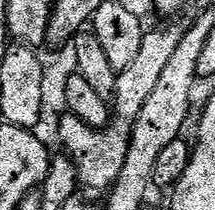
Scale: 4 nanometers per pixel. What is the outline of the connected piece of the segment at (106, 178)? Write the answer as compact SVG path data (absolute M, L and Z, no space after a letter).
M168 20L165 26L157 30L149 29L142 40L142 49L130 64L130 68L119 71L116 75L116 96L110 121L103 130L90 128L78 116L70 113L63 115L60 122L60 142L65 146L66 157L72 161L76 170L76 180L81 187L88 190L111 190L112 183L118 180L118 172L122 172L122 164L126 164L126 152L130 148L130 136L134 128L134 120L138 120L138 112L142 112L146 99L154 93L158 80L162 76L166 63L178 48L182 36L186 36L189 23Z

